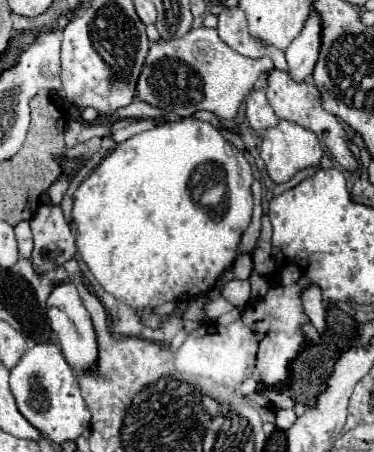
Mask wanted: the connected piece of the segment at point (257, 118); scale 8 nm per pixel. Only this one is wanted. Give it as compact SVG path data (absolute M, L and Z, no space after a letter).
M253 90L247 96L247 106L245 106L245 114L249 120L249 126L253 130L265 130L271 126L277 126L279 118L275 116L271 104L267 102L265 90Z

